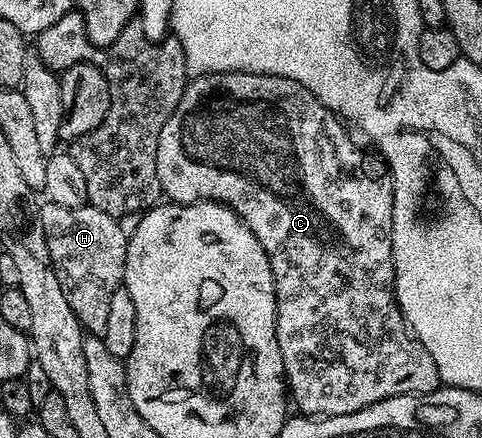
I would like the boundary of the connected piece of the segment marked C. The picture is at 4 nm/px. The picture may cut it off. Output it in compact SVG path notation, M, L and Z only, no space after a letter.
M230 70L224 74L214 72L203 72L198 76L192 77L188 81L187 86L183 90L181 100L177 104L177 108L169 116L169 120L165 124L165 128L161 128L161 136L157 140L157 180L159 181L160 191L164 195L167 194L172 203L186 204L188 202L219 202L223 206L228 206L232 212L248 228L253 232L253 236L257 236L257 240L261 244L261 248L265 252L265 256L269 260L269 268L273 272L273 280L275 281L275 327L277 328L277 344L281 348L281 360L283 361L283 372L285 375L286 385L289 387L289 398L300 415L303 416L318 416L320 418L332 418L333 416L345 416L357 412L361 408L369 408L369 404L377 404L386 398L393 396L401 396L402 394L428 394L434 390L440 389L439 373L437 372L437 364L433 364L433 356L429 356L427 349L419 343L418 338L411 333L407 321L403 318L403 313L399 311L399 304L395 301L395 259L391 252L391 221L393 220L393 196L391 195L391 180L385 173L385 166L378 157L366 158L361 151L355 147L355 142L350 138L348 127L332 112L330 105L324 99L319 98L313 92L306 90L300 82L294 82L288 78L281 76L273 76L272 74L246 74L240 70Z

